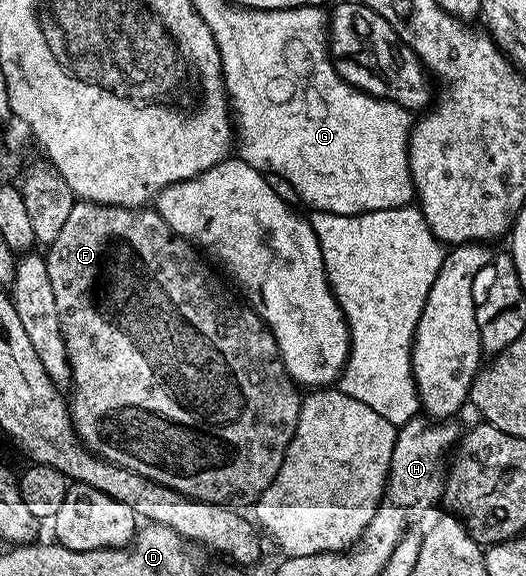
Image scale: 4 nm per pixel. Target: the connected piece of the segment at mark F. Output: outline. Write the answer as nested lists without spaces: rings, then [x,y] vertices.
[[[82,200],[73,204],[70,219],[66,219],[66,227],[62,227],[58,239],[54,239],[54,243],[46,249],[50,287],[54,287],[58,323],[62,327],[68,361],[72,364],[72,381],[76,385],[76,398],[70,401],[72,424],[76,427],[76,436],[89,451],[118,467],[126,467],[195,501],[227,507],[252,507],[262,491],[274,483],[274,475],[278,475],[282,467],[282,459],[298,427],[302,393],[286,371],[278,343],[264,320],[243,300],[235,301],[226,290],[220,289],[219,279],[200,262],[199,256],[201,254],[189,242],[179,237],[161,219],[155,208],[127,209]]]

